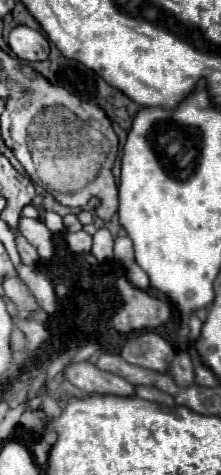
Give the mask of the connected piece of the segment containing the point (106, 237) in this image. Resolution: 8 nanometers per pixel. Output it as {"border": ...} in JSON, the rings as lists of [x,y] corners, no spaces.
{"border":[[[99,228],[93,236],[93,250],[91,254],[99,260],[99,262],[107,262],[113,260],[113,236],[107,228]]]}

